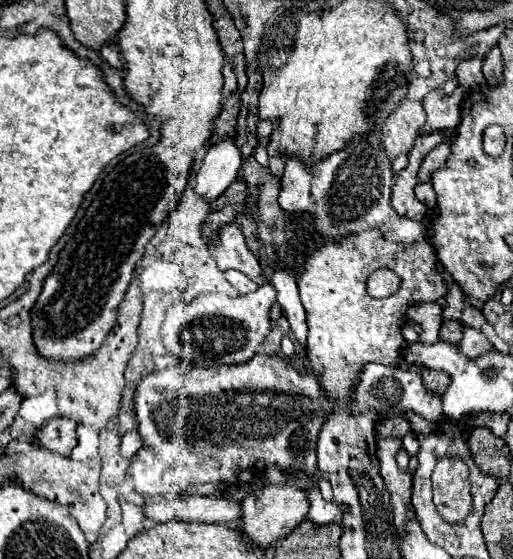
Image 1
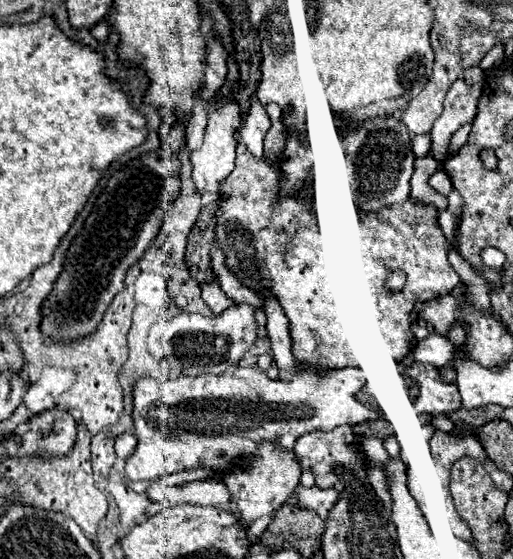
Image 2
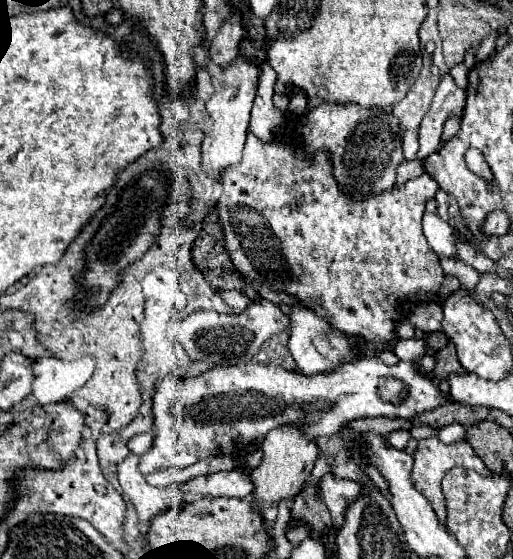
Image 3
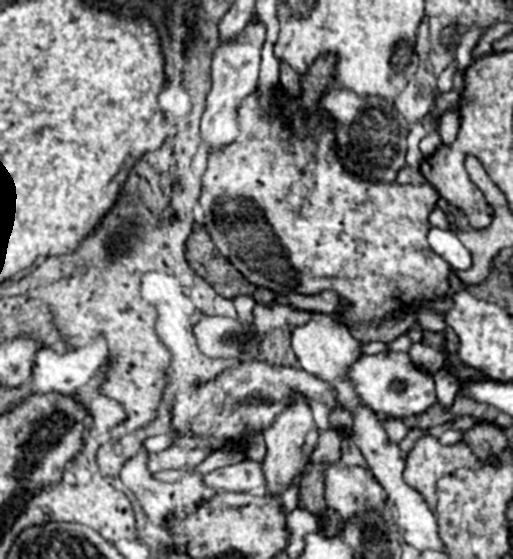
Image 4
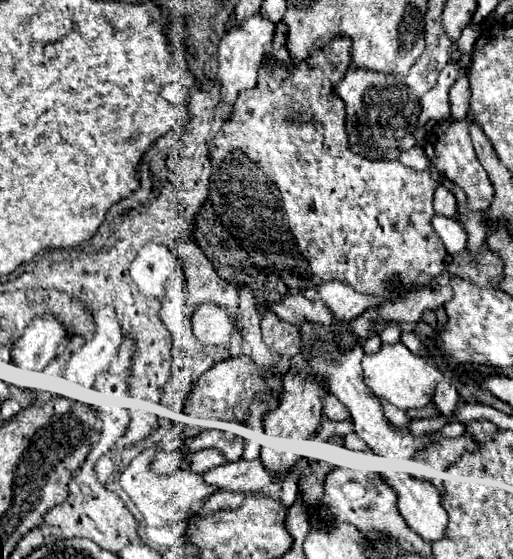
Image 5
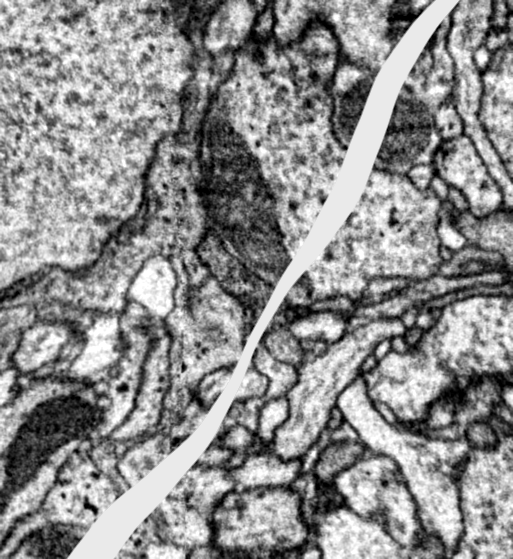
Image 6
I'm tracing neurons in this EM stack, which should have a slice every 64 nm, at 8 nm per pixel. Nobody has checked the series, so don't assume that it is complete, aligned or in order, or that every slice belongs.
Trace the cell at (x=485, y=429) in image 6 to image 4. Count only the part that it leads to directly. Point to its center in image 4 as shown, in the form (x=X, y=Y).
(x=488, y=443)

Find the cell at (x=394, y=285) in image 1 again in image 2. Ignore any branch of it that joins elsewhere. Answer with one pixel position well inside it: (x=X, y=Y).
(x=397, y=279)

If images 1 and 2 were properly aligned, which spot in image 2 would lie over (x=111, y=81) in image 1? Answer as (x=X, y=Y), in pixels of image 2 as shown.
(x=102, y=74)

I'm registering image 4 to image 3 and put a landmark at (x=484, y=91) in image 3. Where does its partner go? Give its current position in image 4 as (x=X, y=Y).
(x=481, y=99)

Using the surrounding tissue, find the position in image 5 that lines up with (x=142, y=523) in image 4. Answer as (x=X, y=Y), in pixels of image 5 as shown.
(x=137, y=530)

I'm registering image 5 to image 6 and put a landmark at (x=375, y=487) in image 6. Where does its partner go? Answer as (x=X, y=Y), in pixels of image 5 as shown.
(x=360, y=484)

